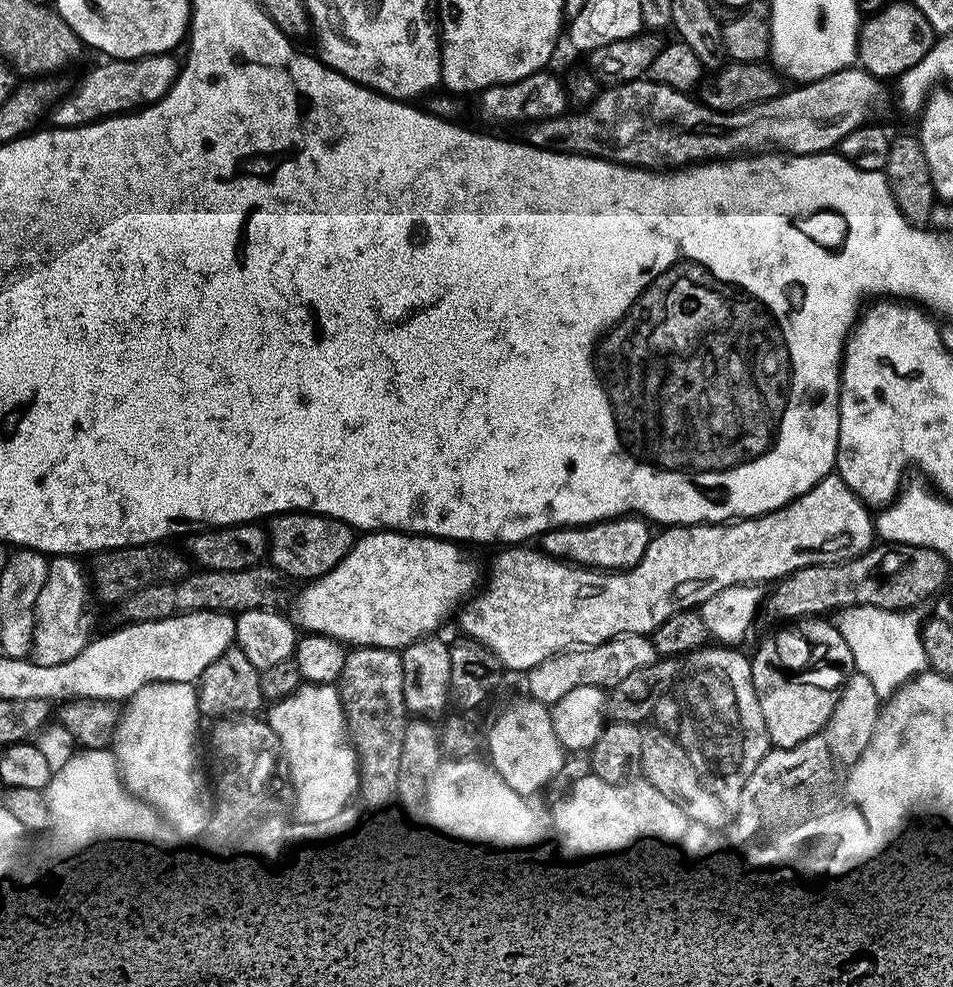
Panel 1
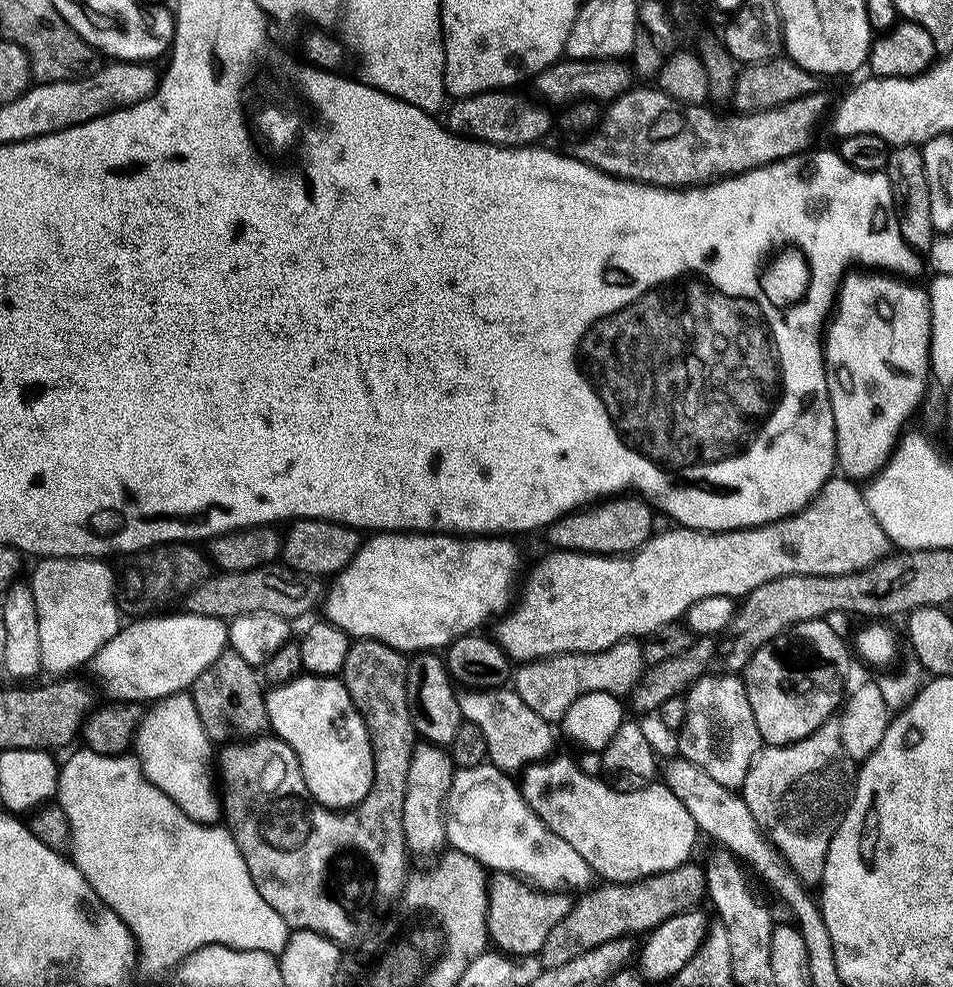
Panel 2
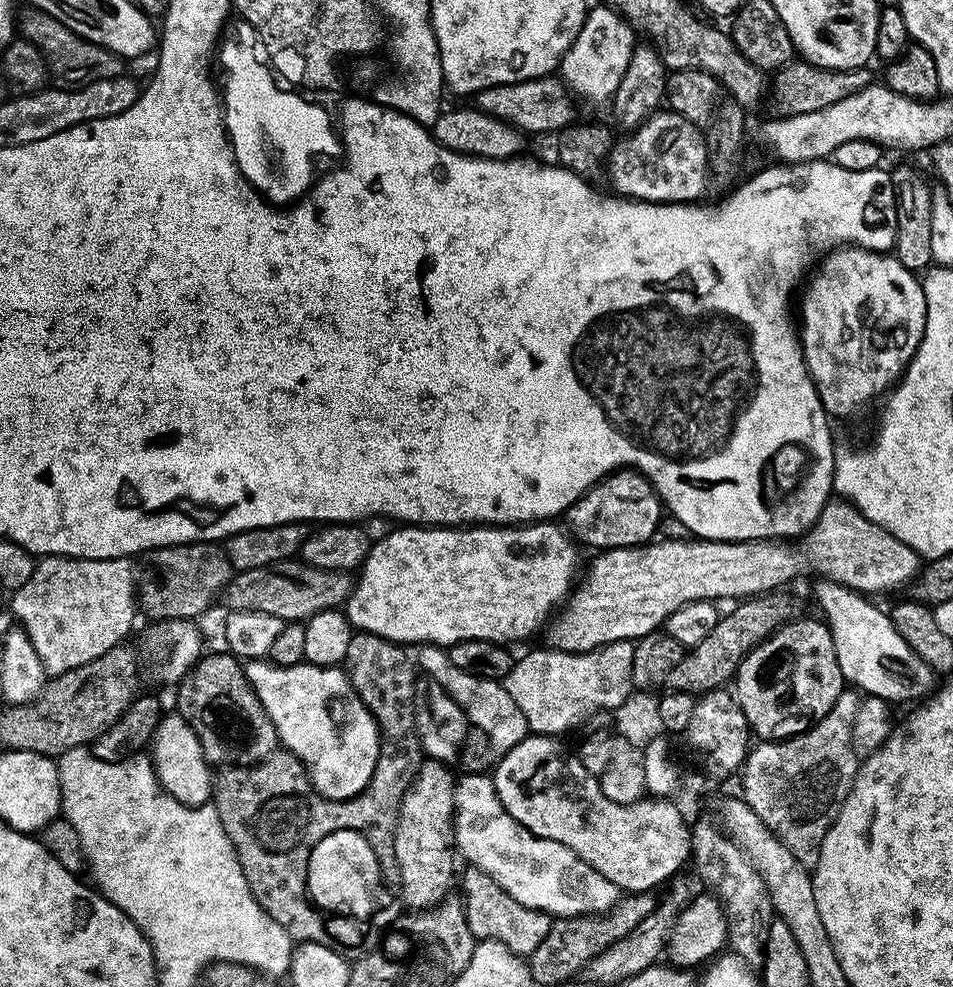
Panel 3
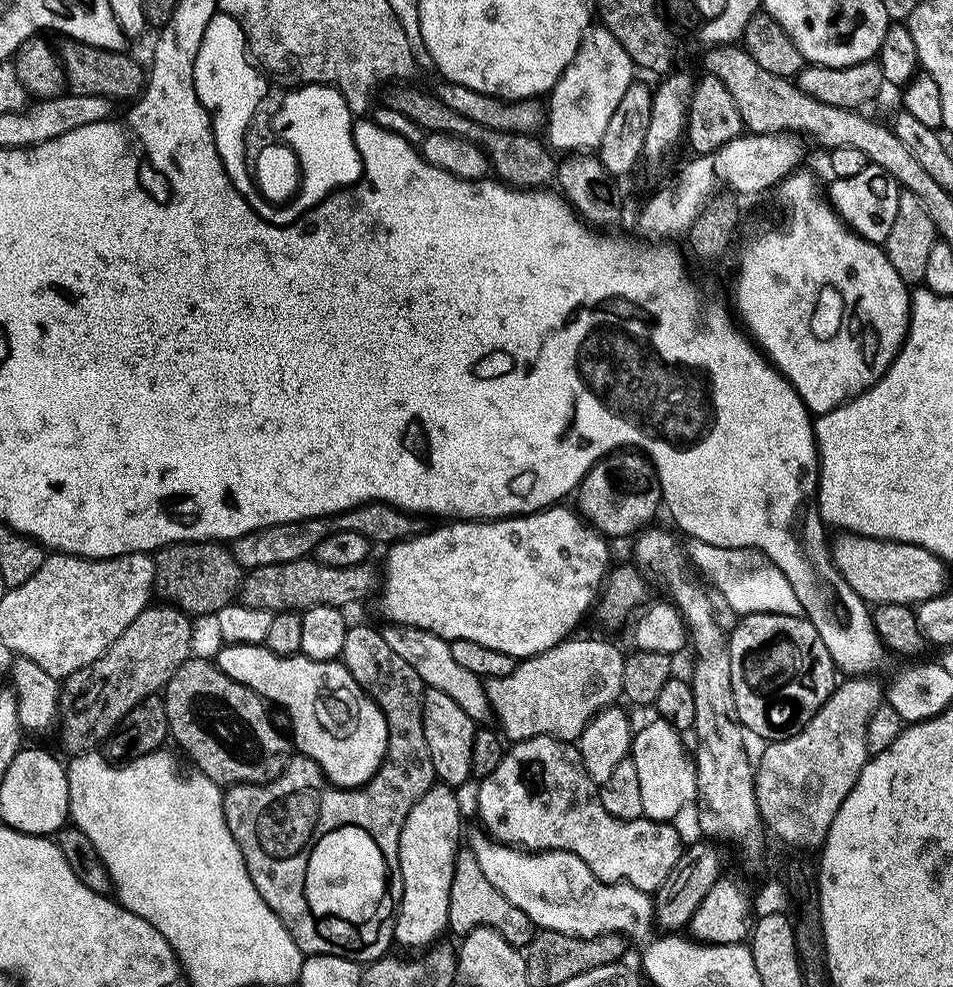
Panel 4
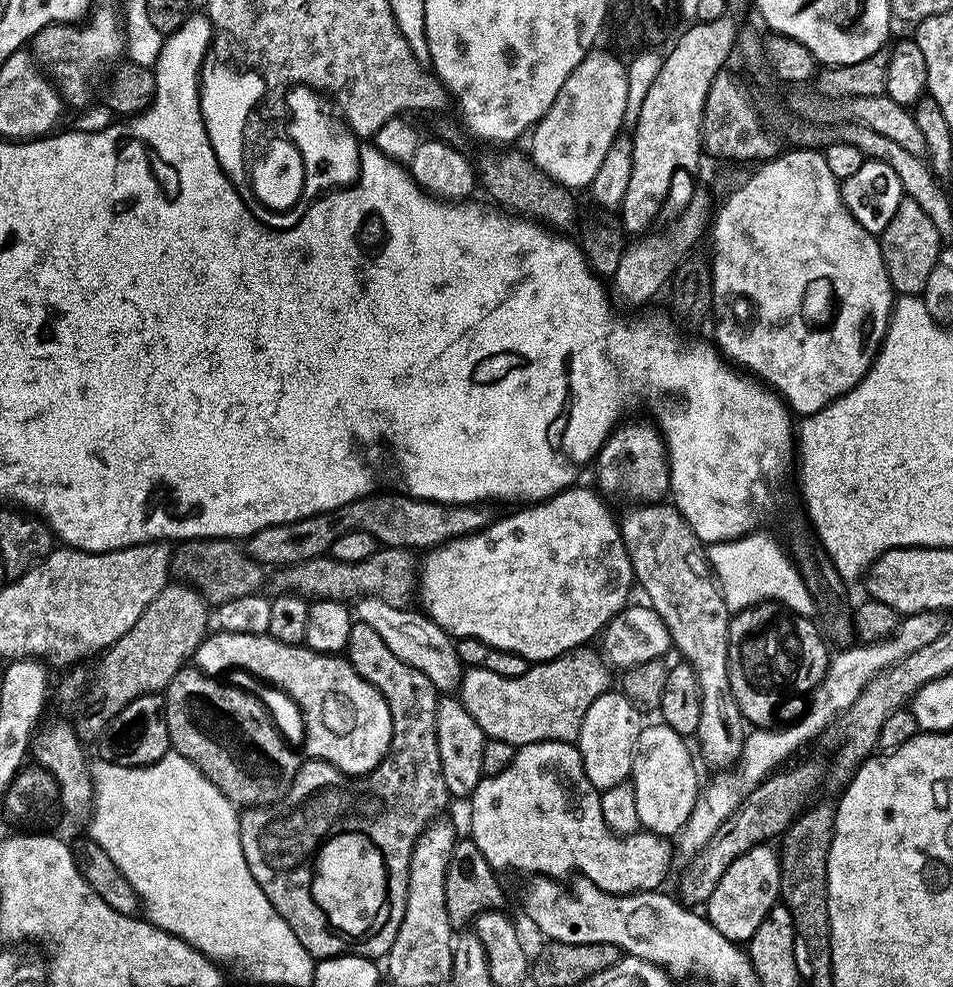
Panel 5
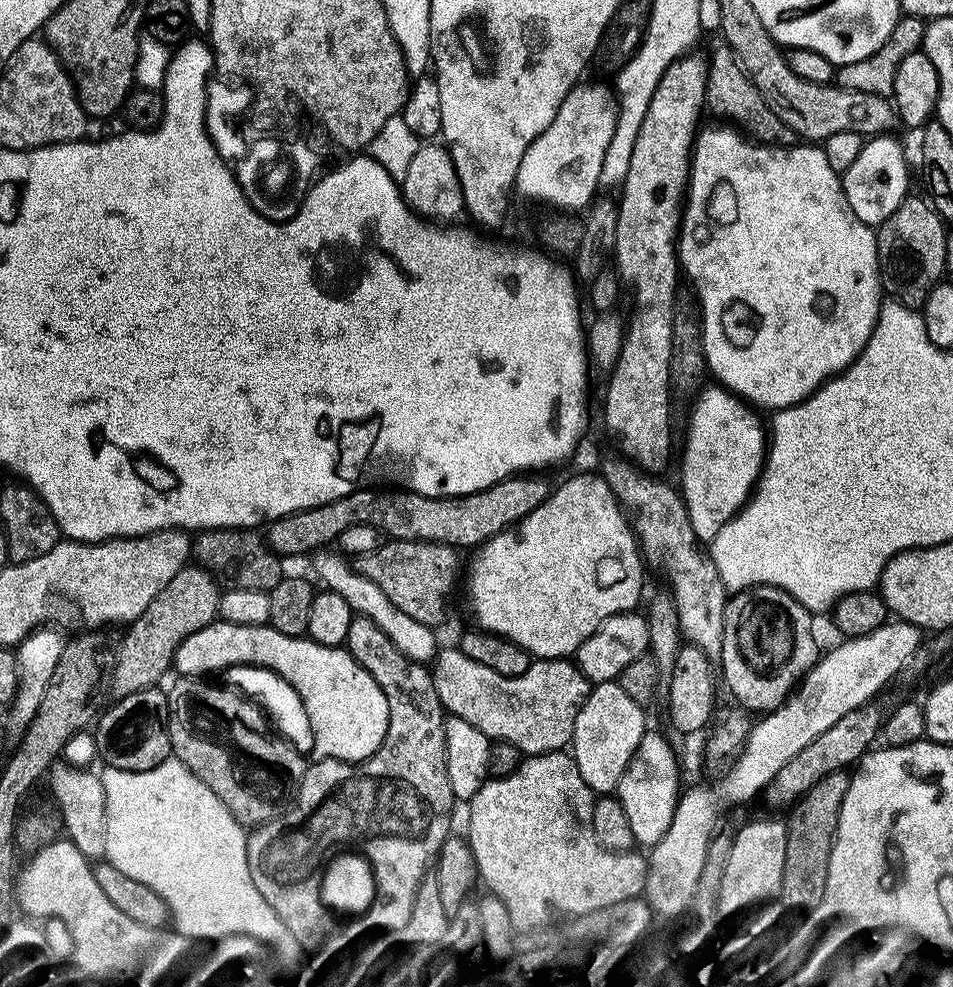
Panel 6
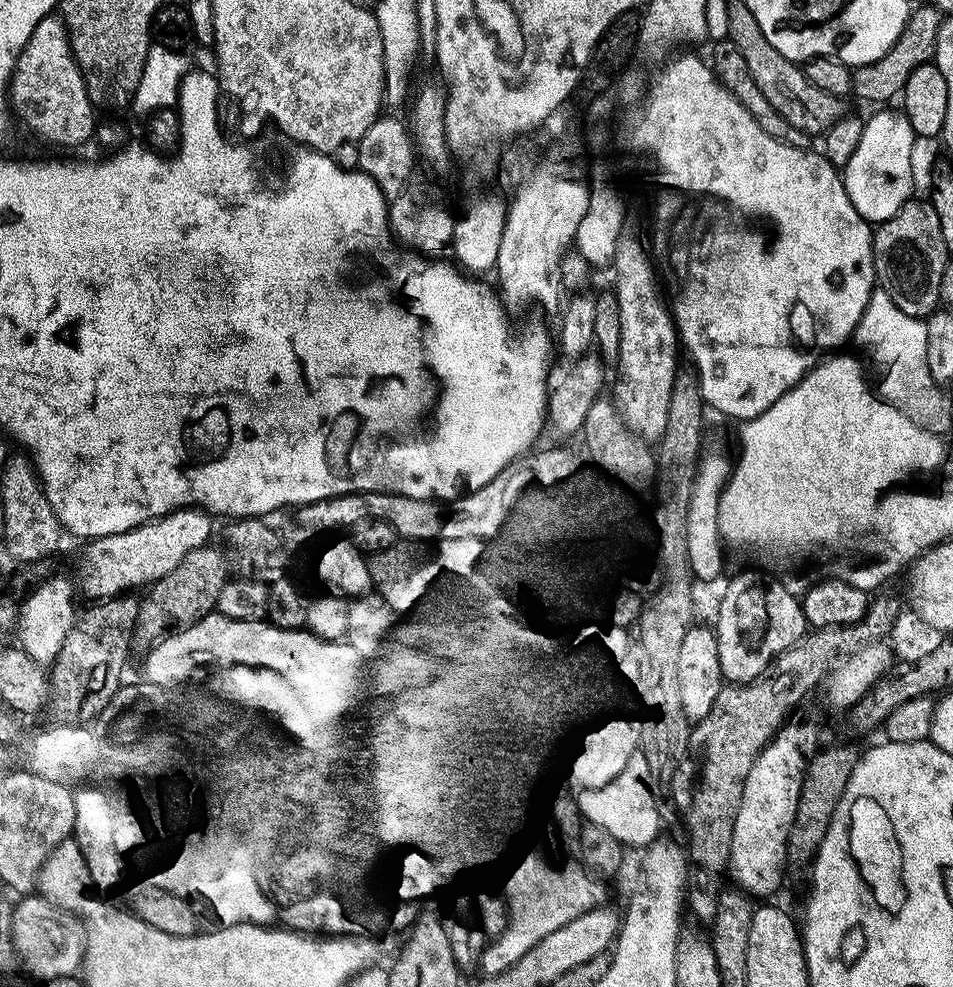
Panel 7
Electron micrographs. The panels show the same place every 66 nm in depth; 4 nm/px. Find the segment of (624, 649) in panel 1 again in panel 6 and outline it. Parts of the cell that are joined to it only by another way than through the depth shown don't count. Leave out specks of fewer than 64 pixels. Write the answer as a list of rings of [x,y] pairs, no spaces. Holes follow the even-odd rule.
[[[459,647],[447,648],[437,655],[431,673],[448,716],[457,716],[462,722],[470,722],[470,726],[478,726],[493,742],[516,746],[525,757],[562,752],[573,743],[575,723],[588,700],[590,681],[571,659],[536,660],[526,674],[506,678],[466,658]]]

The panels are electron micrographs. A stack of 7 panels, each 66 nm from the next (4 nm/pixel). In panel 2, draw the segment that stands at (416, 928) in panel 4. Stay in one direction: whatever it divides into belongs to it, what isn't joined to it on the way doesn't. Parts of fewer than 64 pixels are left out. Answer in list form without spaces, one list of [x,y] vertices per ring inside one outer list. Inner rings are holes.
[[[427,742],[417,745],[414,758],[411,760],[406,804],[403,807],[404,837],[413,855],[437,855],[445,849],[448,796],[457,771],[451,753],[445,747]]]

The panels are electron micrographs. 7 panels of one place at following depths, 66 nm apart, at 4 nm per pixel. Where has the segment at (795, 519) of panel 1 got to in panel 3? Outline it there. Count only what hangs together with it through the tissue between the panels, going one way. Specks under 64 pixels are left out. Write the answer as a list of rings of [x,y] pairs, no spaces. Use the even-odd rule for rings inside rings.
[[[829,502],[824,507],[816,525],[799,542],[755,540],[745,544],[716,544],[713,540],[699,538],[661,539],[659,542],[645,544],[643,548],[619,548],[613,552],[599,553],[595,557],[597,560],[588,568],[588,577],[579,581],[578,587],[547,625],[547,647],[558,652],[593,652],[620,640],[643,640],[646,636],[659,633],[667,620],[687,604],[716,600],[740,602],[745,598],[759,598],[784,590],[791,580],[799,576],[832,580],[861,594],[892,592],[907,584],[909,587],[922,571],[920,553],[906,546],[906,542],[894,538],[894,534],[882,530],[882,526],[870,522],[851,503],[836,503]]]

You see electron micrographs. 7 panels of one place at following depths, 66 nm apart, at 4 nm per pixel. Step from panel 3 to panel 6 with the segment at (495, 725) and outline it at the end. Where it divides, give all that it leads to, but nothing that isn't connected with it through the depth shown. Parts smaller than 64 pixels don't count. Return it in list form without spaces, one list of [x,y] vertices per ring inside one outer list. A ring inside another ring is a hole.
[[[321,550],[311,557],[310,563],[316,571],[315,579],[317,581],[320,579],[327,591],[342,594],[353,614],[365,616],[370,622],[374,622],[374,626],[378,626],[378,630],[382,630],[382,634],[386,634],[386,638],[390,638],[390,642],[394,642],[394,646],[398,646],[398,650],[402,650],[406,658],[425,666],[435,661],[441,651],[442,643],[440,644],[439,638],[436,637],[439,635],[434,629],[422,626],[422,622],[414,622],[414,618],[402,614],[402,610],[398,610],[398,606],[394,606],[394,602],[390,602],[390,598],[382,594],[381,588],[374,586],[374,582],[370,582],[370,578],[366,578],[359,570],[354,570],[353,565],[351,568],[348,565],[351,563],[339,551]]]

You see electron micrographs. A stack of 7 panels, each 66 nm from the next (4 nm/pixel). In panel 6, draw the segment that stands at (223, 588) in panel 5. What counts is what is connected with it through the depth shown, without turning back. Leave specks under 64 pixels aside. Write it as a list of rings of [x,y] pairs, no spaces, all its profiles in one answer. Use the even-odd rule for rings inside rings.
[[[219,528],[199,533],[192,546],[192,555],[199,567],[228,588],[262,590],[270,594],[286,579],[285,561],[269,548],[267,539],[256,530]]]

